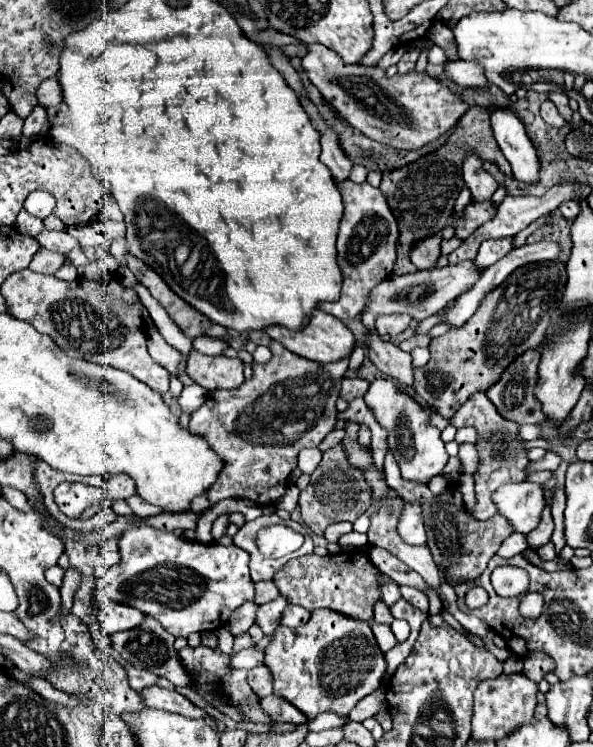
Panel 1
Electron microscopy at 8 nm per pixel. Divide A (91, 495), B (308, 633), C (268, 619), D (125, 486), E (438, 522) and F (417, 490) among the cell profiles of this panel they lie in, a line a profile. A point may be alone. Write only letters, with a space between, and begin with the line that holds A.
A
B
C
D
E F

